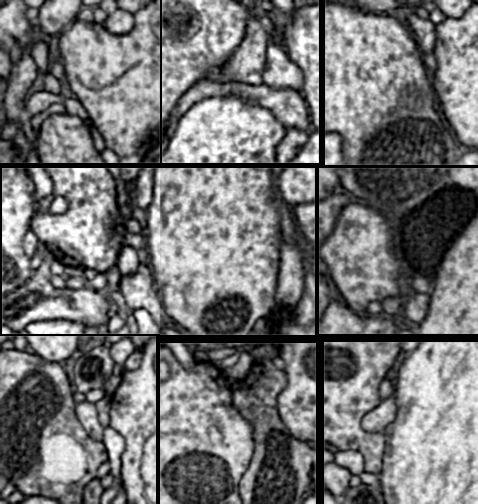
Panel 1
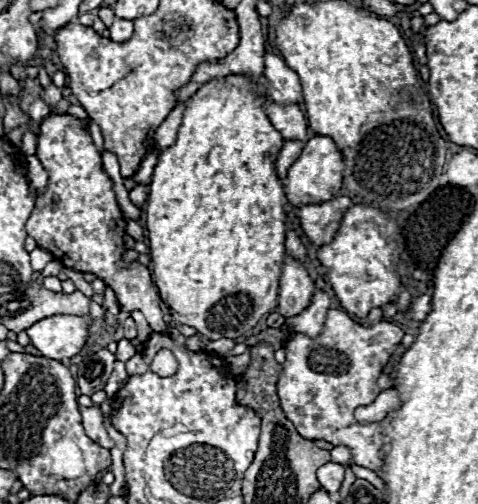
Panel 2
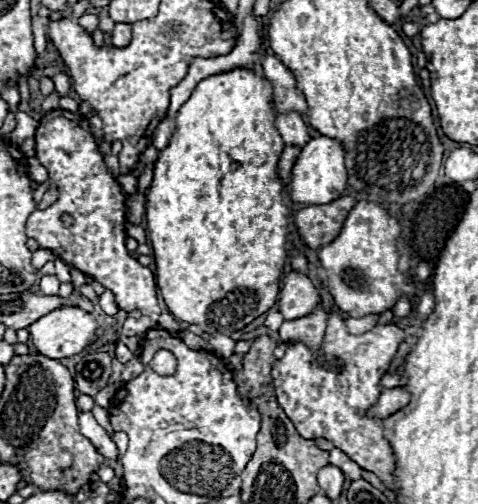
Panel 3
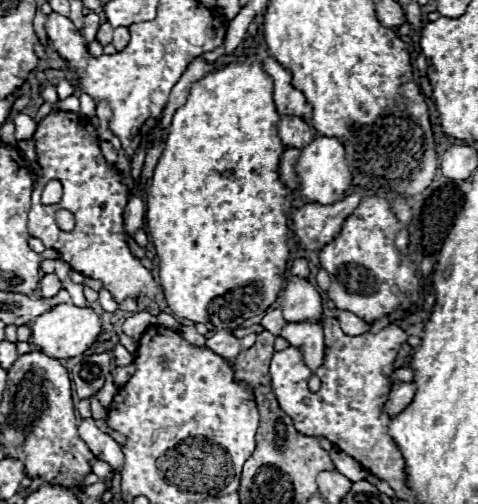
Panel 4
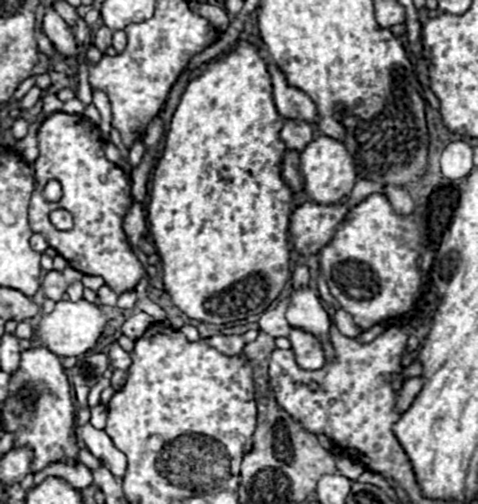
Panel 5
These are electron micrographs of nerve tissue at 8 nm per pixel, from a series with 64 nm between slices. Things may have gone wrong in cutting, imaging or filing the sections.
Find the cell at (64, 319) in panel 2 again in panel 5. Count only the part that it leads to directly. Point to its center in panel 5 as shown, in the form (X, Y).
(75, 327)

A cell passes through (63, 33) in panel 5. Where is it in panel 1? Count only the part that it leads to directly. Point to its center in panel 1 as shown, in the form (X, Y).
(192, 27)

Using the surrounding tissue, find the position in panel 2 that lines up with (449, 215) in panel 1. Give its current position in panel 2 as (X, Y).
(449, 217)

